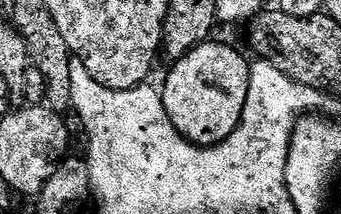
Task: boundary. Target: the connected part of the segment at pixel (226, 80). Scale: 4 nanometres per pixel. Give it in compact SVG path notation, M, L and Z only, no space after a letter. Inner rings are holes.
M206 41L195 49L188 51L182 59L176 60L165 79L165 88L161 91L160 110L169 119L169 124L175 128L189 143L199 147L214 147L221 143L239 125L242 115L246 114L245 102L249 99L249 67L245 59L233 47L225 43Z

